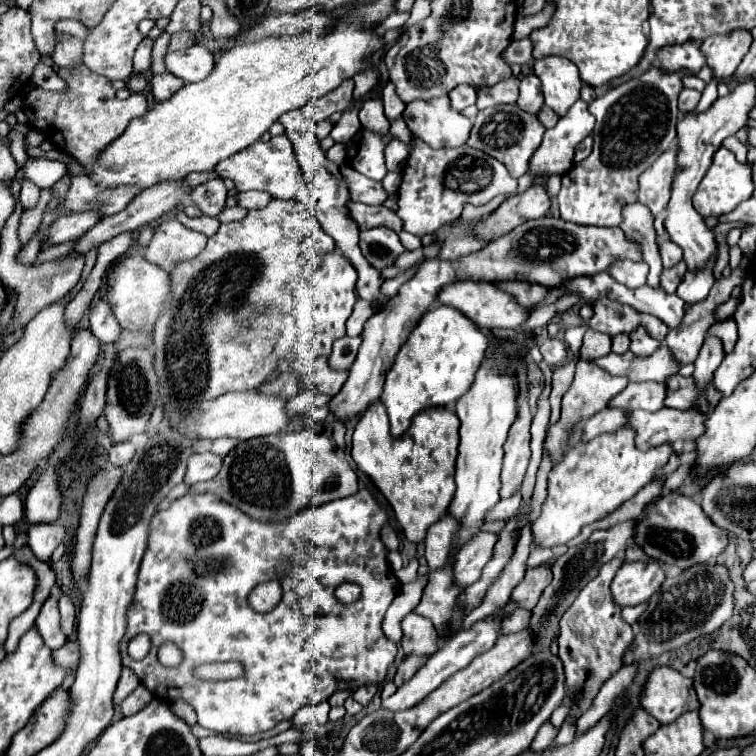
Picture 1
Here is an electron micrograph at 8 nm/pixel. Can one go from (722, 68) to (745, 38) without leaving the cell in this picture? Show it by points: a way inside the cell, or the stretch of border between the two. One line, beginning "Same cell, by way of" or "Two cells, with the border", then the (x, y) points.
Same cell, by way of (727, 48)

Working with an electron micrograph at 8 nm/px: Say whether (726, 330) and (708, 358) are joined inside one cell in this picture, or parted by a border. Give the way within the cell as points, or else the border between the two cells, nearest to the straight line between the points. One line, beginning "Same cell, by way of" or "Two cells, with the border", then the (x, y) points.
Two cells, with the border (706, 336), (719, 337), (720, 342), (723, 344), (724, 352), (726, 354)

